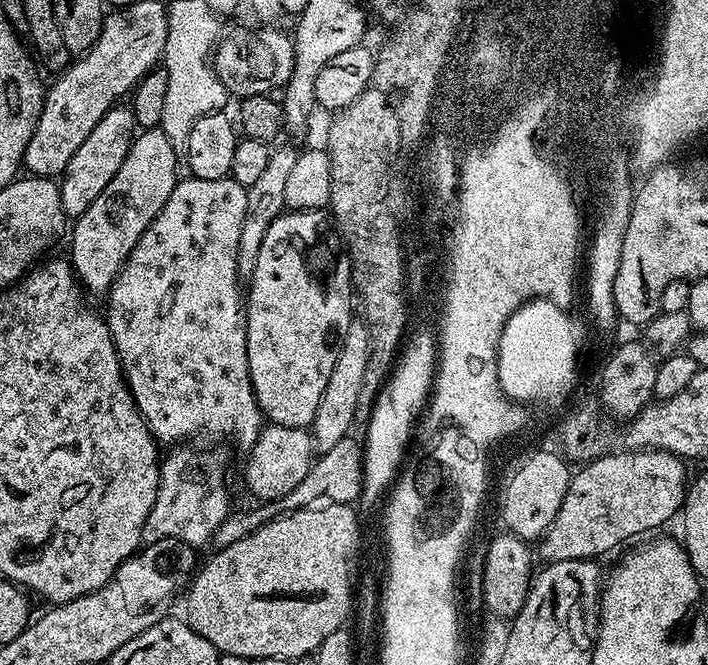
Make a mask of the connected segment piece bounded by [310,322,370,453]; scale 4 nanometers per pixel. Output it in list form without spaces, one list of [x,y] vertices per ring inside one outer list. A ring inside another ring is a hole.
[[[353,322],[343,333],[344,341],[338,344],[334,370],[330,370],[330,382],[326,382],[326,390],[322,394],[322,402],[318,402],[318,414],[314,414],[310,425],[312,442],[317,453],[331,450],[337,442],[353,431],[356,424],[356,411],[362,394],[362,378],[366,378],[366,362],[370,358],[370,342],[368,341],[368,328],[362,322]]]

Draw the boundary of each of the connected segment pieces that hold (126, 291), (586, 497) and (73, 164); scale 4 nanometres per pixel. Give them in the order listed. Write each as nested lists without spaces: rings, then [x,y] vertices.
[[[231,178],[214,181],[187,179],[181,179],[176,183],[170,198],[166,198],[166,206],[162,206],[162,210],[156,215],[154,222],[150,222],[150,226],[146,226],[142,238],[138,238],[134,250],[130,250],[120,273],[116,275],[112,287],[108,289],[106,323],[112,335],[112,345],[116,347],[116,353],[124,371],[124,380],[128,384],[132,400],[142,414],[142,418],[148,423],[148,428],[157,442],[161,445],[176,446],[181,442],[195,441],[192,440],[195,436],[217,436],[220,440],[233,440],[241,450],[247,450],[254,446],[254,442],[260,437],[261,428],[266,424],[264,414],[256,401],[256,395],[252,393],[250,370],[246,358],[246,315],[242,311],[242,277],[238,270],[238,238],[242,238],[242,220],[246,218],[248,189]]]
[[[623,450],[624,452],[612,452],[609,454],[609,456],[600,456],[597,455],[595,458],[589,459],[587,463],[585,463],[583,466],[585,468],[580,468],[571,473],[570,479],[568,481],[568,489],[566,490],[566,498],[562,498],[562,506],[558,510],[558,514],[554,518],[554,522],[548,527],[548,533],[545,534],[545,536],[541,536],[539,541],[538,541],[538,547],[540,547],[540,552],[538,548],[538,556],[540,559],[541,556],[541,561],[547,562],[549,564],[553,564],[554,562],[566,562],[567,560],[591,560],[593,558],[601,558],[600,556],[604,556],[607,554],[607,552],[612,552],[615,550],[616,547],[619,546],[619,544],[624,544],[627,542],[627,540],[632,540],[635,541],[637,538],[635,536],[640,536],[643,534],[643,532],[652,532],[655,530],[655,528],[660,528],[663,526],[664,523],[667,522],[668,519],[671,518],[672,515],[679,513],[681,509],[684,507],[684,497],[686,495],[686,489],[689,487],[690,484],[690,476],[687,476],[686,473],[684,473],[684,467],[686,467],[685,461],[681,459],[681,457],[675,456],[674,454],[670,454],[669,452],[653,452],[651,450]]]
[[[113,106],[106,114],[102,114],[98,126],[90,130],[86,142],[78,146],[74,158],[70,158],[66,170],[59,177],[60,201],[65,217],[75,218],[86,214],[86,210],[90,210],[90,202],[94,202],[94,198],[98,198],[98,194],[106,190],[114,174],[118,174],[118,166],[126,162],[126,154],[137,132],[138,125],[131,107]]]

